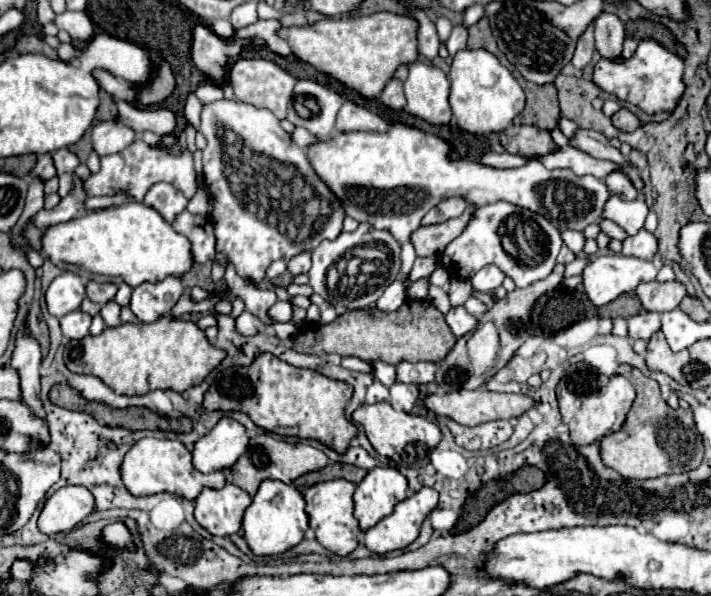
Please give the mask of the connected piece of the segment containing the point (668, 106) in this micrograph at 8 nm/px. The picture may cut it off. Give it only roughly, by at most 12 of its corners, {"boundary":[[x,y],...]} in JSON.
{"boundary":[[654,40],[600,60],[592,82],[648,114],[684,92],[684,62]]}

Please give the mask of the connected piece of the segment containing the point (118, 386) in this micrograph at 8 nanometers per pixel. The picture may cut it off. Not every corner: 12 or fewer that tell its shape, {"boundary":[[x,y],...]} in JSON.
{"boundary":[[162,316],[70,340],[64,364],[114,392],[200,384],[226,352]]}

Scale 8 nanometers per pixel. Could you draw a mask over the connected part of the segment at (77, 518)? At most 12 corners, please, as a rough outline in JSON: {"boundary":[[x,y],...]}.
{"boundary":[[64,486],[46,498],[38,530],[72,530],[94,510],[84,486]]}

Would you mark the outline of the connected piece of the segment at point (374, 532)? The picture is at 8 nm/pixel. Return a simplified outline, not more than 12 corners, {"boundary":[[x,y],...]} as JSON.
{"boundary":[[422,488],[364,532],[374,554],[410,546],[438,492]]}

